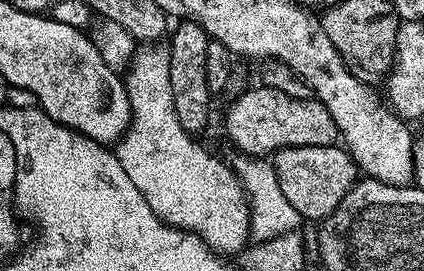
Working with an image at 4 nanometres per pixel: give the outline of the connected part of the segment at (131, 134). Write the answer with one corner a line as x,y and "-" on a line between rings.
163,44
140,45
126,72
125,85
129,96
131,122
114,151
121,160
121,168
125,168
129,180
133,180
137,192
145,196
145,204
153,208
160,222
197,235
216,254
242,254
248,248
251,237
248,198
234,169
230,165
223,166
221,159
214,158
199,140
185,132
185,128
181,128
181,120
177,120
177,108
173,108
173,88
169,85
168,47

